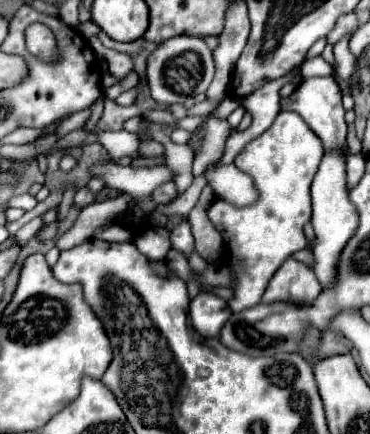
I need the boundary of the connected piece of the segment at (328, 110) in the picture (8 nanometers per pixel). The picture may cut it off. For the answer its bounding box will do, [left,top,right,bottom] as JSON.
[282,76,346,148]

